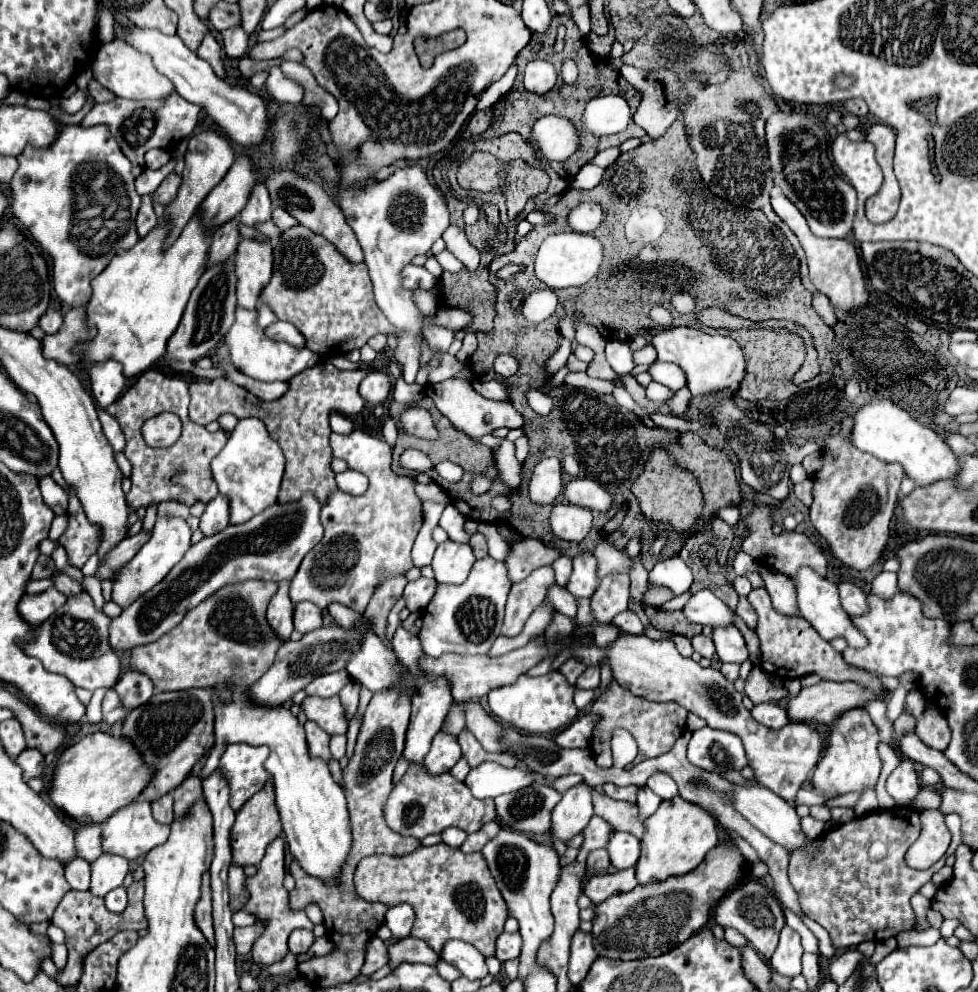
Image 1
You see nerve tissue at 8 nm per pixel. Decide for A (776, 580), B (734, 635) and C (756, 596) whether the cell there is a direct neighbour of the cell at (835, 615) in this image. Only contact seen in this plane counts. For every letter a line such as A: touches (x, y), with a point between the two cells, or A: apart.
A: touches (796, 597)
B: apart
C: touches (814, 629)

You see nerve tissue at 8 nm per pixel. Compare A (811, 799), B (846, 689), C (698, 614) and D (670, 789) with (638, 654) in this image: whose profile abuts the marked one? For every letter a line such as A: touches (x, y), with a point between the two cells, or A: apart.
A: touches (796, 795)
B: touches (801, 722)
C: apart
D: apart

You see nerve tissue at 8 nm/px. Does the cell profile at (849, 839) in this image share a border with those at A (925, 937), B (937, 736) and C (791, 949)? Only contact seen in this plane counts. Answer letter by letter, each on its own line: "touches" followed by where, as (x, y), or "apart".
A: touches (903, 931)
B: apart
C: apart

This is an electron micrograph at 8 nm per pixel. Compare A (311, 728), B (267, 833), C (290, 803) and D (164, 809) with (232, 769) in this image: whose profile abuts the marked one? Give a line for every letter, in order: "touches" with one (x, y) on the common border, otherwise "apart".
A: apart
B: touches (255, 793)
C: touches (249, 744)
D: apart

